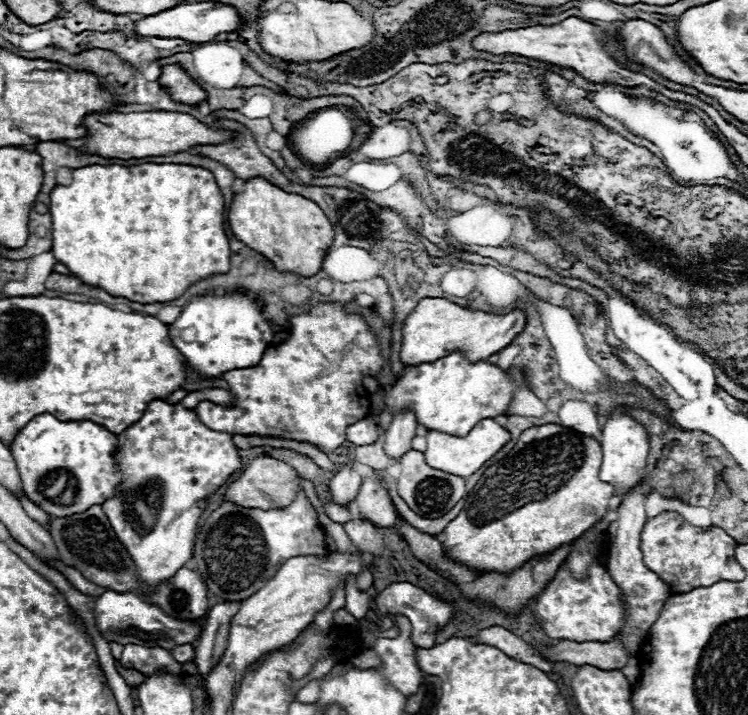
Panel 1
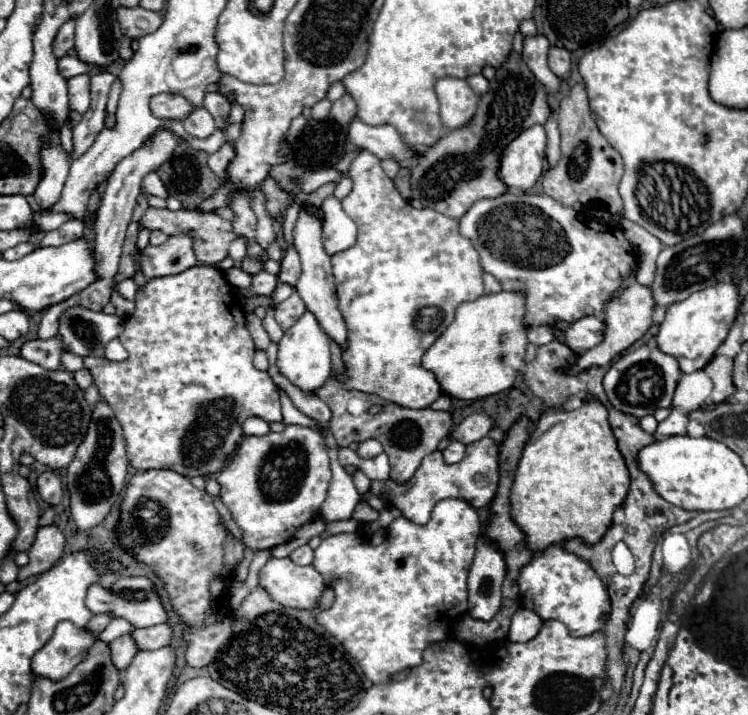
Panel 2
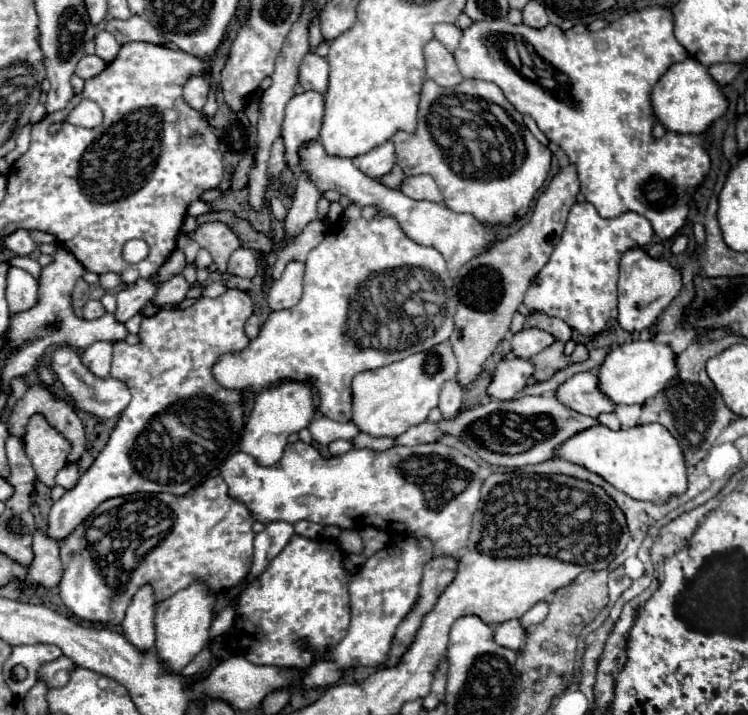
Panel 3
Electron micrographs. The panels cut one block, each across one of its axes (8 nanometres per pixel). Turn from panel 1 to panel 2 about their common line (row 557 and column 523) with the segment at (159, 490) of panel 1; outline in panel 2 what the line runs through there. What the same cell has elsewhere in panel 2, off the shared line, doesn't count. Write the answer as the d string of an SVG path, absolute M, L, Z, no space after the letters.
M530 126L520 132L500 154L498 178L510 190L530 190L542 174L546 150L544 126Z

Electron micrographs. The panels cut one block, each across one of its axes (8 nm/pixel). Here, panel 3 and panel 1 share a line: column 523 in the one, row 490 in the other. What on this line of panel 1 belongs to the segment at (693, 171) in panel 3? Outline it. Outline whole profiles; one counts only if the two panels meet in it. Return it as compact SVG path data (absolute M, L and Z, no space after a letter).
M52 414L32 418L10 444L26 496L50 516L68 516L102 504L120 482L114 462L118 436L94 422L60 422Z

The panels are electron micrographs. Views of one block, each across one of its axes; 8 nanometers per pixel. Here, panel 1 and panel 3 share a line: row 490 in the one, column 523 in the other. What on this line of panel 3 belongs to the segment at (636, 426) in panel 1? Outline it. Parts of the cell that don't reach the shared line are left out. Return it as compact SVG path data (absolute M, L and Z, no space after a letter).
M538 602L520 618L520 624L524 624L524 628L528 630L528 628L540 624L546 618L546 612L548 612L548 602Z

